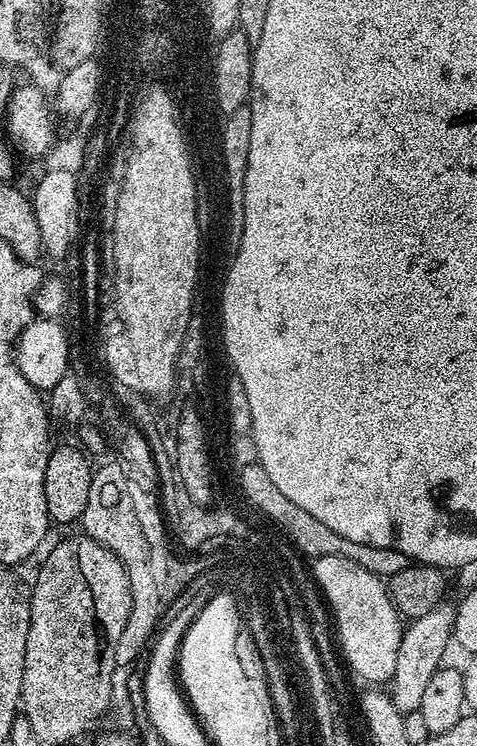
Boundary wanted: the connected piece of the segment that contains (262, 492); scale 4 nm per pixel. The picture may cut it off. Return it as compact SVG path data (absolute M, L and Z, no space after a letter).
M258 462L240 468L238 475L244 480L244 489L248 492L248 496L252 496L252 500L256 504L260 504L262 508L268 508L268 512L278 518L288 532L294 533L299 541L298 550L302 555L309 556L309 561L315 562L318 558L327 556L350 558L350 562L358 562L358 566L362 566L362 570L370 570L370 574L381 578L393 576L398 574L398 570L408 568L410 561L406 554L402 554L402 550L394 550L386 546L366 546L362 542L350 542L350 538L342 538L342 534L330 530L330 526L326 526L326 522L318 522L318 518L314 518L314 514L302 510L302 506L296 505L291 498L286 498L286 494L282 494L282 490L278 490L278 486L274 486L270 474L266 474L266 470Z

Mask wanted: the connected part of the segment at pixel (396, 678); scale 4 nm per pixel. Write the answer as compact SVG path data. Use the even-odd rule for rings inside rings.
M441 602L438 606L434 606L430 614L422 614L422 618L411 621L404 629L402 642L398 646L398 662L394 662L394 674L390 681L390 695L394 706L398 706L400 712L405 714L419 712L426 685L442 667L443 660L440 659L443 658L448 644L450 648L453 643L452 627L456 617L456 604L448 603Z

